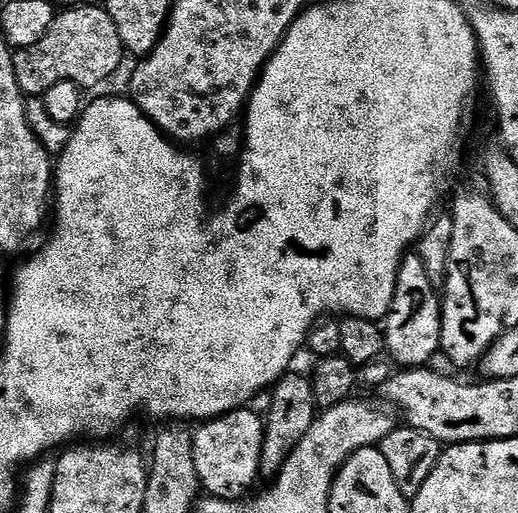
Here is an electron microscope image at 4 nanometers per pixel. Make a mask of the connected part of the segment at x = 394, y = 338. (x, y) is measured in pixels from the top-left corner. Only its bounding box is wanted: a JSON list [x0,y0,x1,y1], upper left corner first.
[383,255,442,367]

